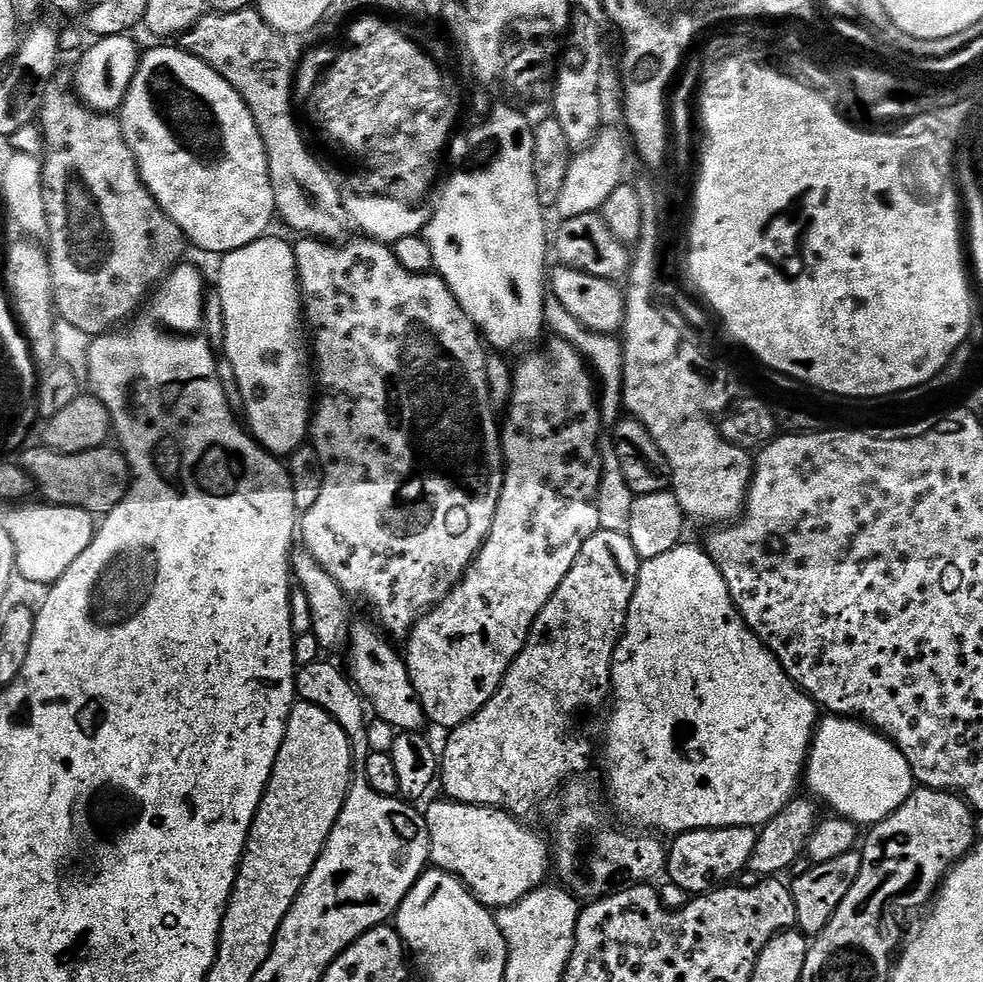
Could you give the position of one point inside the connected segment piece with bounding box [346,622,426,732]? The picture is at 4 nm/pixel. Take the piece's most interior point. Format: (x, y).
(381, 675)

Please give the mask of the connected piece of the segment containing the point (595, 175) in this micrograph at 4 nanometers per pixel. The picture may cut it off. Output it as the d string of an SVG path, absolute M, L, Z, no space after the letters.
M605 127L596 135L589 148L573 155L566 173L565 186L562 187L562 194L559 195L554 209L555 215L560 215L561 221L591 212L599 213L612 191L625 183L624 163L628 160L628 152L630 156L630 148L628 144L624 145L624 140L626 141L626 136L623 131L620 133L616 128Z

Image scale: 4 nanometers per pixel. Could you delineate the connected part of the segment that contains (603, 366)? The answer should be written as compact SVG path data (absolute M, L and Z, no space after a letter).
M551 294L544 297L544 323L547 331L557 340L570 342L578 354L582 354L584 361L592 369L592 374L596 378L598 385L598 399L600 402L600 423L604 426L615 426L622 419L622 409L624 407L624 346L615 335L607 332L595 332L590 330L590 326L582 326L562 302Z

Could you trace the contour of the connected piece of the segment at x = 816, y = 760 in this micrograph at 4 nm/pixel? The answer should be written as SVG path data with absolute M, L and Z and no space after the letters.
M826 716L816 727L810 755L805 765L804 782L815 799L820 798L828 804L835 815L851 820L857 826L873 826L887 819L908 798L914 789L912 767L906 762L905 755L898 750L895 743L881 735L874 728L849 717Z

